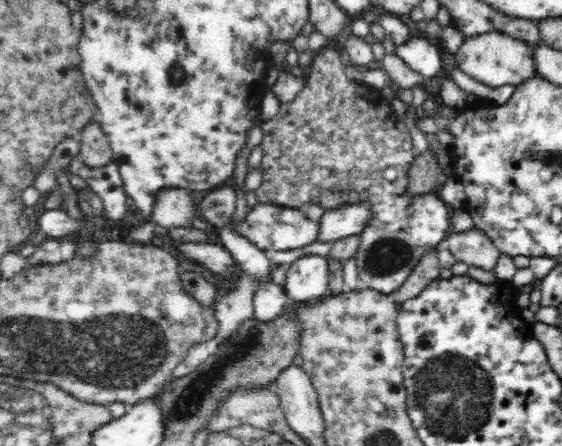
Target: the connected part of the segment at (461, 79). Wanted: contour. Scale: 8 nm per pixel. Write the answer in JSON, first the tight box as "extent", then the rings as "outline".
{"extent":[450,67,516,106],"outline":[[[455,67],[451,70],[450,76],[469,95],[494,106],[506,103],[516,89],[516,86],[513,85],[500,86],[499,88],[487,86]]]}

